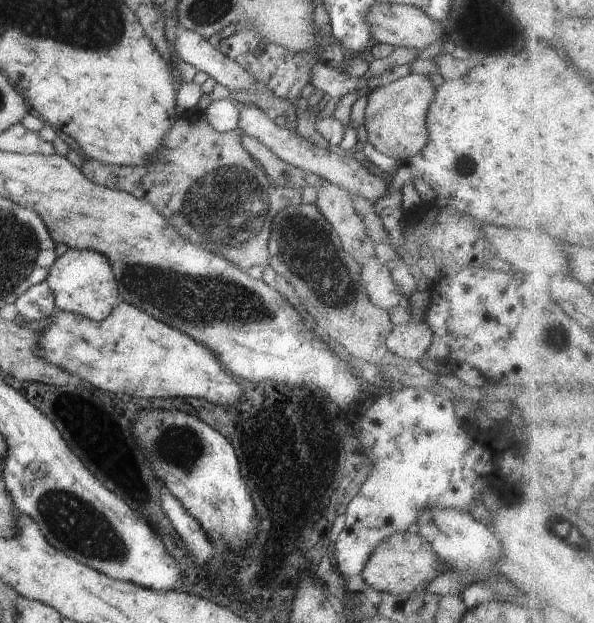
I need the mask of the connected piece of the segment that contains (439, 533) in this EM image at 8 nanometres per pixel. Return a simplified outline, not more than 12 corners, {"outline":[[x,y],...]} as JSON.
{"outline":[[428,508],[413,531],[450,568],[496,580],[504,548],[456,508]]}

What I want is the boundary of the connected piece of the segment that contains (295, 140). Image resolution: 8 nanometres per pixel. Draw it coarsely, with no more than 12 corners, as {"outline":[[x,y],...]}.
{"outline":[[240,103],[238,128],[272,154],[370,203],[390,190],[338,149],[308,142],[258,106]]}

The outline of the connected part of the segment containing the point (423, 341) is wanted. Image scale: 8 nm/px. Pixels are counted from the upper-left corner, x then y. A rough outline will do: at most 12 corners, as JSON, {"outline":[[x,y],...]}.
{"outline":[[426,321],[393,325],[387,347],[420,361],[432,342]]}

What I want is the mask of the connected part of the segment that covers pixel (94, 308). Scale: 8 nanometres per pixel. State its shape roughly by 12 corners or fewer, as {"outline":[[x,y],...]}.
{"outline":[[68,249],[45,281],[59,310],[104,320],[123,301],[111,262]]}

